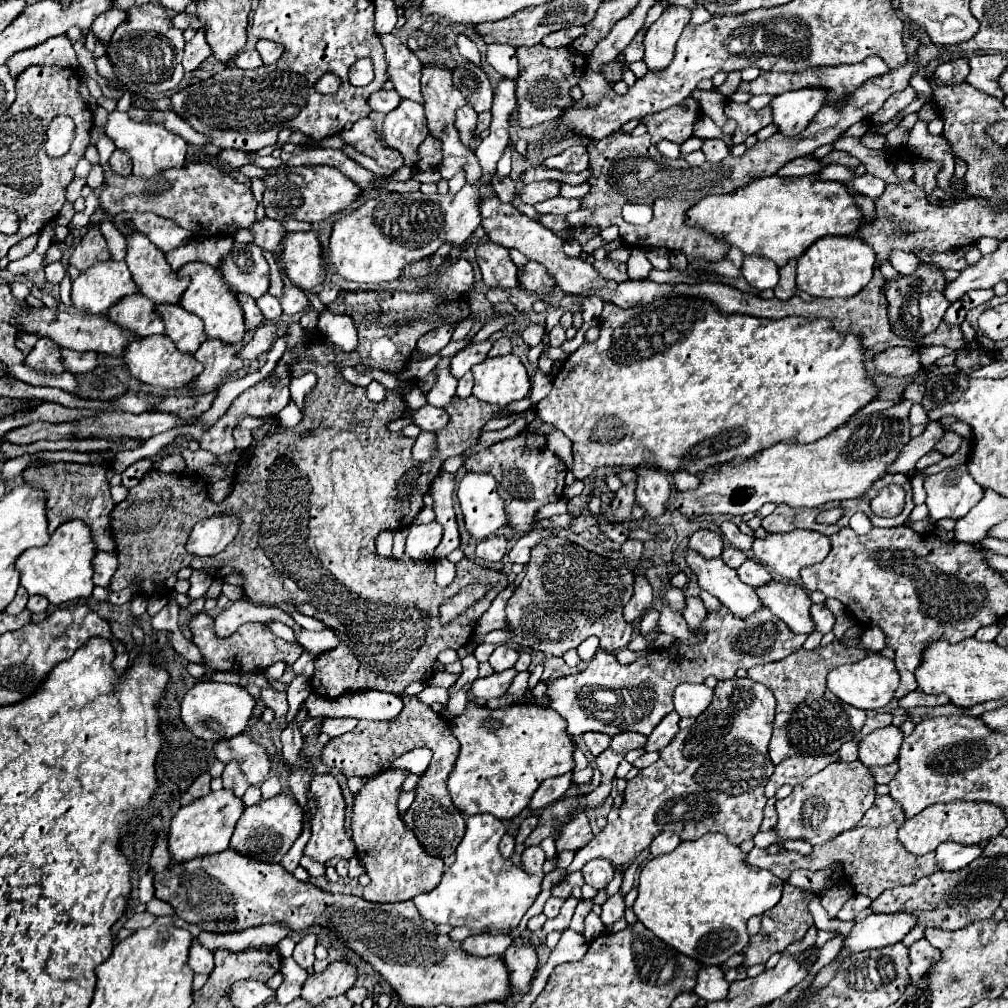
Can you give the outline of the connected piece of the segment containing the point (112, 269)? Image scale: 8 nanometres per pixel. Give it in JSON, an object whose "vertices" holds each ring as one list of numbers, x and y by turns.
{"vertices":[[116,260,98,262,72,282,74,308,90,314,108,312,124,296,136,292,138,286,134,284,126,262]]}

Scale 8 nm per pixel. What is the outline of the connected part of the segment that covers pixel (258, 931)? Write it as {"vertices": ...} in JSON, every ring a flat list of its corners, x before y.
{"vertices":[[266,924,256,926,250,930,238,930,238,934,210,934,200,932,198,942,206,946,208,950,226,948,232,952,242,952,246,948,258,948,258,946,276,946,284,936,288,934,286,926,282,924]]}

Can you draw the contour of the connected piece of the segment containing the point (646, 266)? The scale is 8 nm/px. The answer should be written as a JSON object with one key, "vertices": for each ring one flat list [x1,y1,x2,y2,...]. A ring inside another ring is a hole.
{"vertices":[[634,248,630,254,630,260,628,260,628,276,634,280,642,280,642,278,648,278,650,270,652,270,652,264,644,256,644,250]]}

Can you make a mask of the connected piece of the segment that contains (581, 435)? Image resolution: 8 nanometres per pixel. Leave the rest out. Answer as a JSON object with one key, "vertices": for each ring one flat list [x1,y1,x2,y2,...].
{"vertices":[[668,294,660,296,654,302,646,306,634,306,634,308,620,308,612,306,612,302,604,302,604,310,600,316,600,338,592,344,582,344,574,354,572,362,570,356,562,364,558,376,554,378,552,392,538,402,538,416,542,422,548,422,562,430,572,442,572,474,578,480,584,480,594,468,598,466,640,466,650,464,658,466,668,472,686,470,690,474,700,474,712,464,728,462,736,456,752,456,760,452,762,448,768,448,776,442,800,442,808,444,814,442,844,422,848,422,860,408,864,408,872,398,878,396,876,384,872,382,870,374,866,372,864,364,864,346,860,344,860,338,852,332,838,332,834,330,830,320,824,318,786,318,786,320,764,320,754,316,740,316,740,314,722,314,716,310,714,304,710,304,704,298,696,296,682,296,682,294]]}

